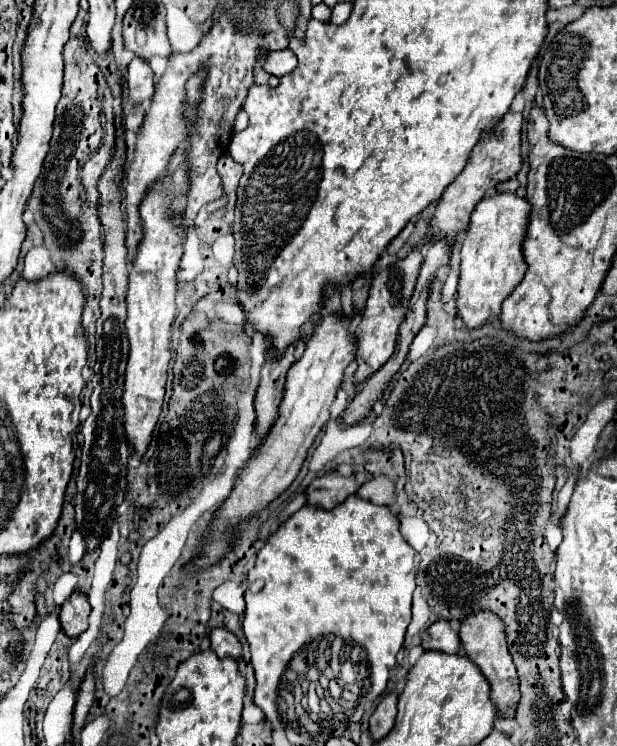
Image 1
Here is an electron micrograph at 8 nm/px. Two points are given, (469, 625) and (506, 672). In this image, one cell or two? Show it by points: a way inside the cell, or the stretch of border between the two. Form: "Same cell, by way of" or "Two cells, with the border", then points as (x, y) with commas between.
Same cell, by way of (494, 645)

